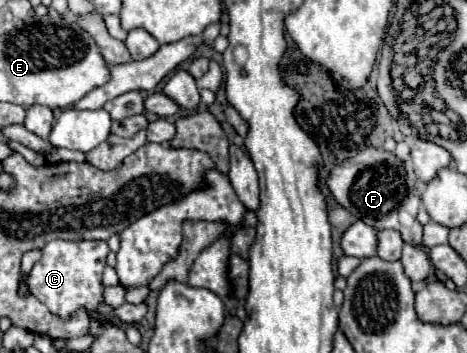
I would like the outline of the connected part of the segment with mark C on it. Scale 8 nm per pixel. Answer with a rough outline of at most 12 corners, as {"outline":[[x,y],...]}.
{"outline":[[50,241],[28,288],[62,318],[102,302],[108,244]]}

